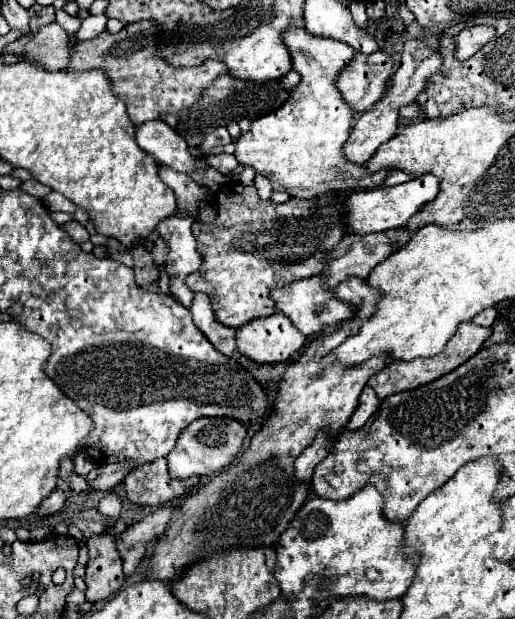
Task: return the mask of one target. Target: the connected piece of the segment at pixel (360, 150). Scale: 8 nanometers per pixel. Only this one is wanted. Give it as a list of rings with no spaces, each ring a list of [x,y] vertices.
[[[406,41],[404,43],[404,51],[402,51],[402,63],[398,67],[398,71],[394,73],[392,77],[392,85],[390,89],[384,93],[384,97],[374,103],[374,107],[370,111],[366,111],[354,125],[346,145],[344,145],[344,153],[350,161],[354,163],[366,163],[374,151],[386,143],[390,137],[396,135],[396,129],[398,129],[398,117],[400,117],[400,107],[404,105],[410,105],[418,99],[418,95],[426,89],[426,83],[430,81],[430,77],[442,69],[442,53],[438,47],[430,47],[426,45],[424,41]]]

